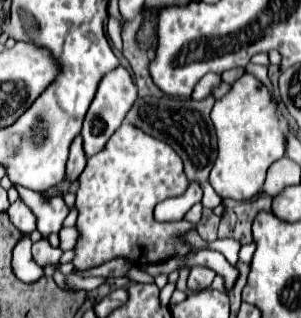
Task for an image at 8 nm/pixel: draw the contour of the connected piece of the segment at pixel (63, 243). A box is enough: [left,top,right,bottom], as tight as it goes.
[59,225,78,251]

